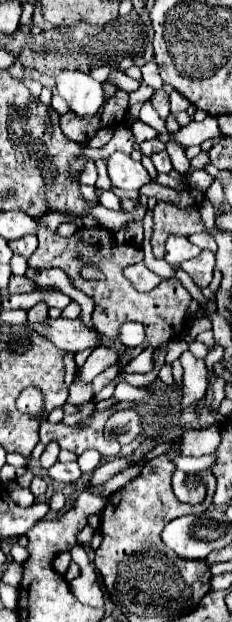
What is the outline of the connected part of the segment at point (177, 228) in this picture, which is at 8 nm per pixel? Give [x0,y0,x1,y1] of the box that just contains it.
[151,201,205,259]

